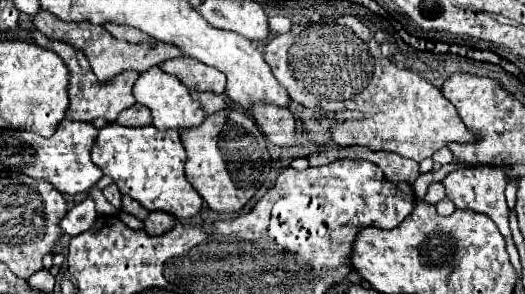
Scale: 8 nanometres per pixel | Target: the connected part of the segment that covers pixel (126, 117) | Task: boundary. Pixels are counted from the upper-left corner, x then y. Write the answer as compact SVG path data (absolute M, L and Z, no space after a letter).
M133 104L131 108L127 108L119 114L117 122L121 126L147 126L147 124L151 124L151 114L149 114L147 106Z

